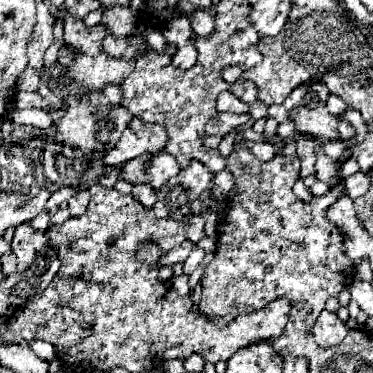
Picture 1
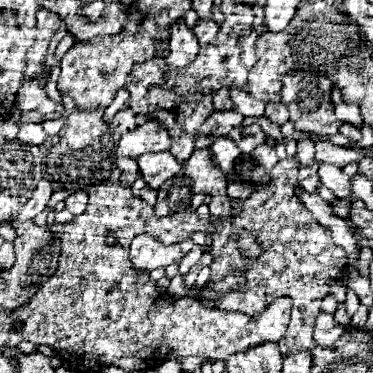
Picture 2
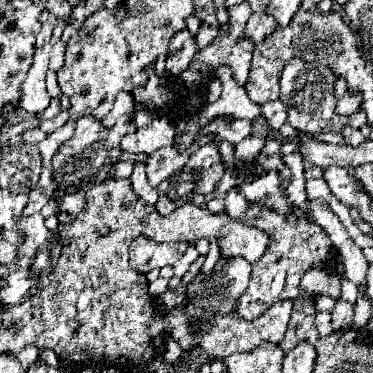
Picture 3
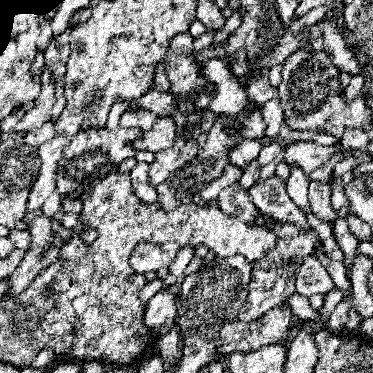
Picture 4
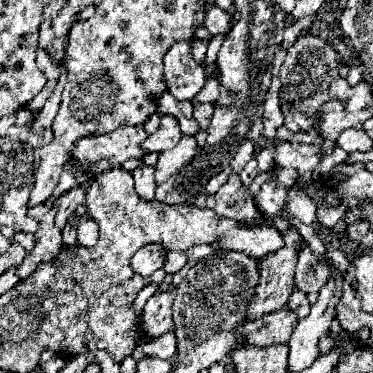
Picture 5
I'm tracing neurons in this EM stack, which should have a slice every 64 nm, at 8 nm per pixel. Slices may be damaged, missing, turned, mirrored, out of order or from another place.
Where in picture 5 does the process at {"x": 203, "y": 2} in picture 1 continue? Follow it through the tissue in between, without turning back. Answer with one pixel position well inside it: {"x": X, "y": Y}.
{"x": 217, "y": 22}

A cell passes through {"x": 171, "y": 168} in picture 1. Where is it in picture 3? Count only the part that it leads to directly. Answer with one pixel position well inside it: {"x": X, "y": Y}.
{"x": 162, "y": 164}

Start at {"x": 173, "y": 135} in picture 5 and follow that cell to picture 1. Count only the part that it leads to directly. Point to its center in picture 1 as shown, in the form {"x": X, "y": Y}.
{"x": 151, "y": 138}

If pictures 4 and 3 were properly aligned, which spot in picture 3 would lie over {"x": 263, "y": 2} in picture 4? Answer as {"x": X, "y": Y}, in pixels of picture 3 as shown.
{"x": 263, "y": 2}

